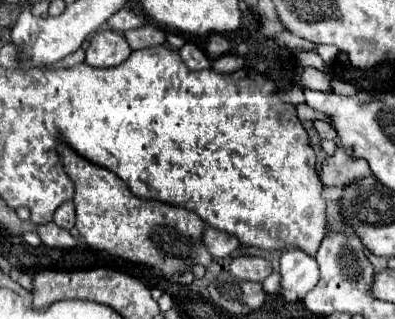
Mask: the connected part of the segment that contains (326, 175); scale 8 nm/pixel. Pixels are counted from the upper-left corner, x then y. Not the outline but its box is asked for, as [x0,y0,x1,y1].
[319,146,369,188]

